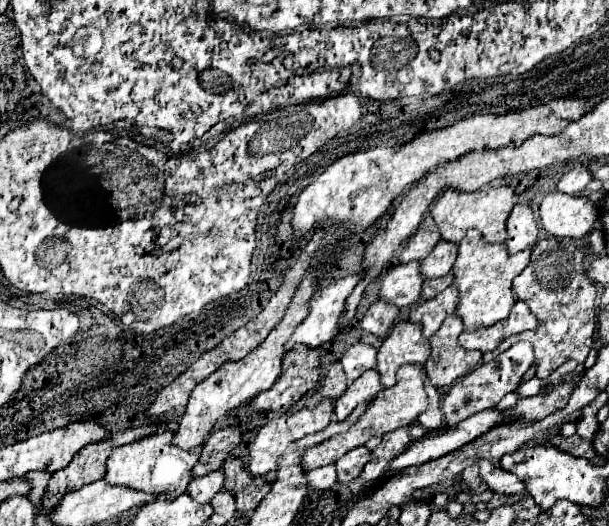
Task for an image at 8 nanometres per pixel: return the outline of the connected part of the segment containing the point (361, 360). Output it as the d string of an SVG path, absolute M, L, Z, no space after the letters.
M363 342L353 344L353 346L341 356L341 360L339 360L341 366L343 366L343 370L345 370L345 374L347 374L347 380L353 382L353 380L355 380L359 374L363 374L365 370L375 368L375 364L377 364L375 354L377 354L377 350L375 350L373 346L369 346L369 344L363 344Z

